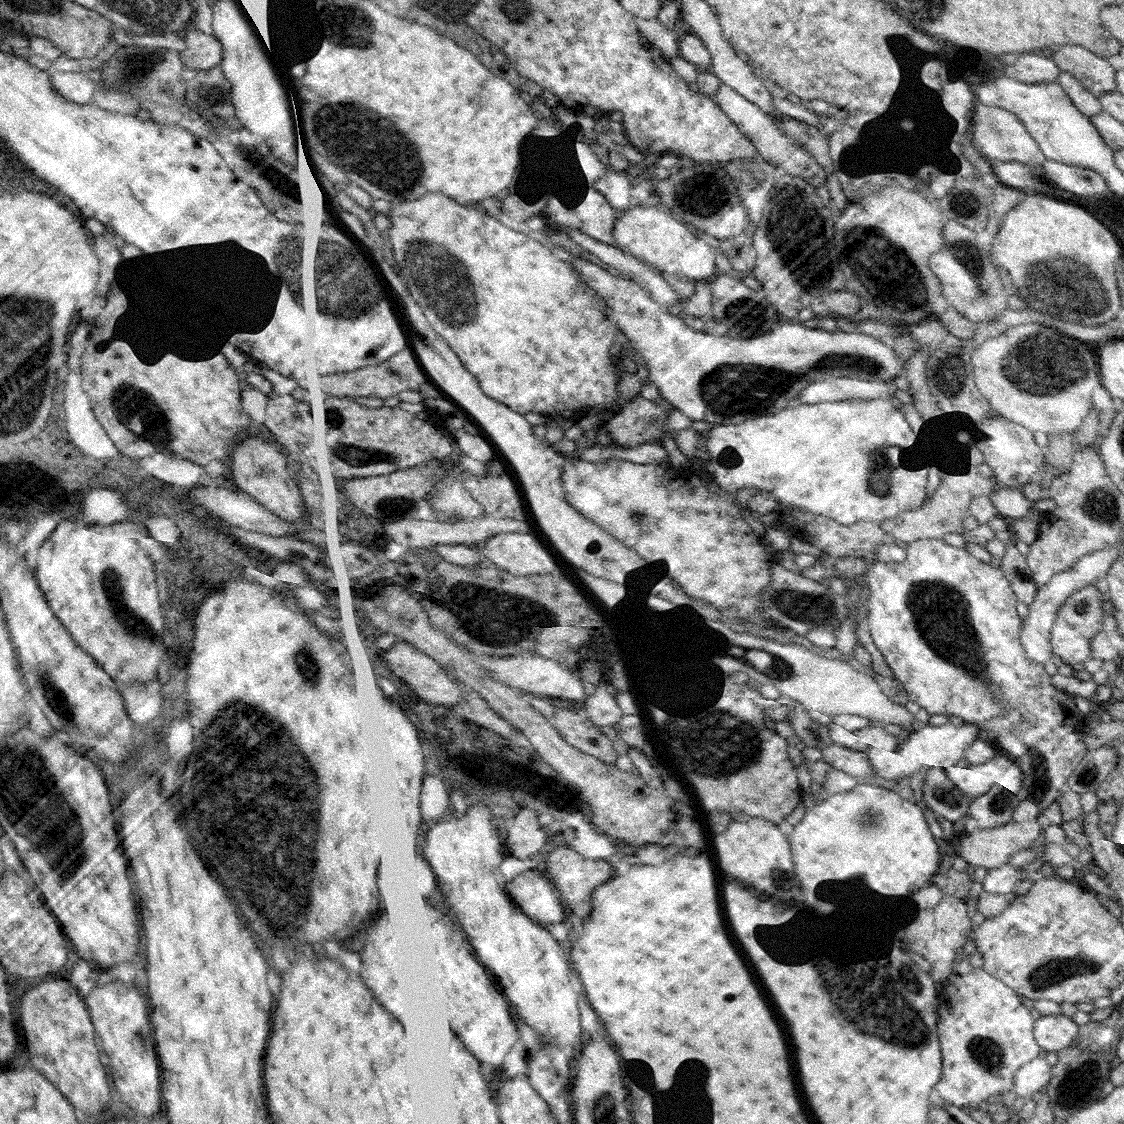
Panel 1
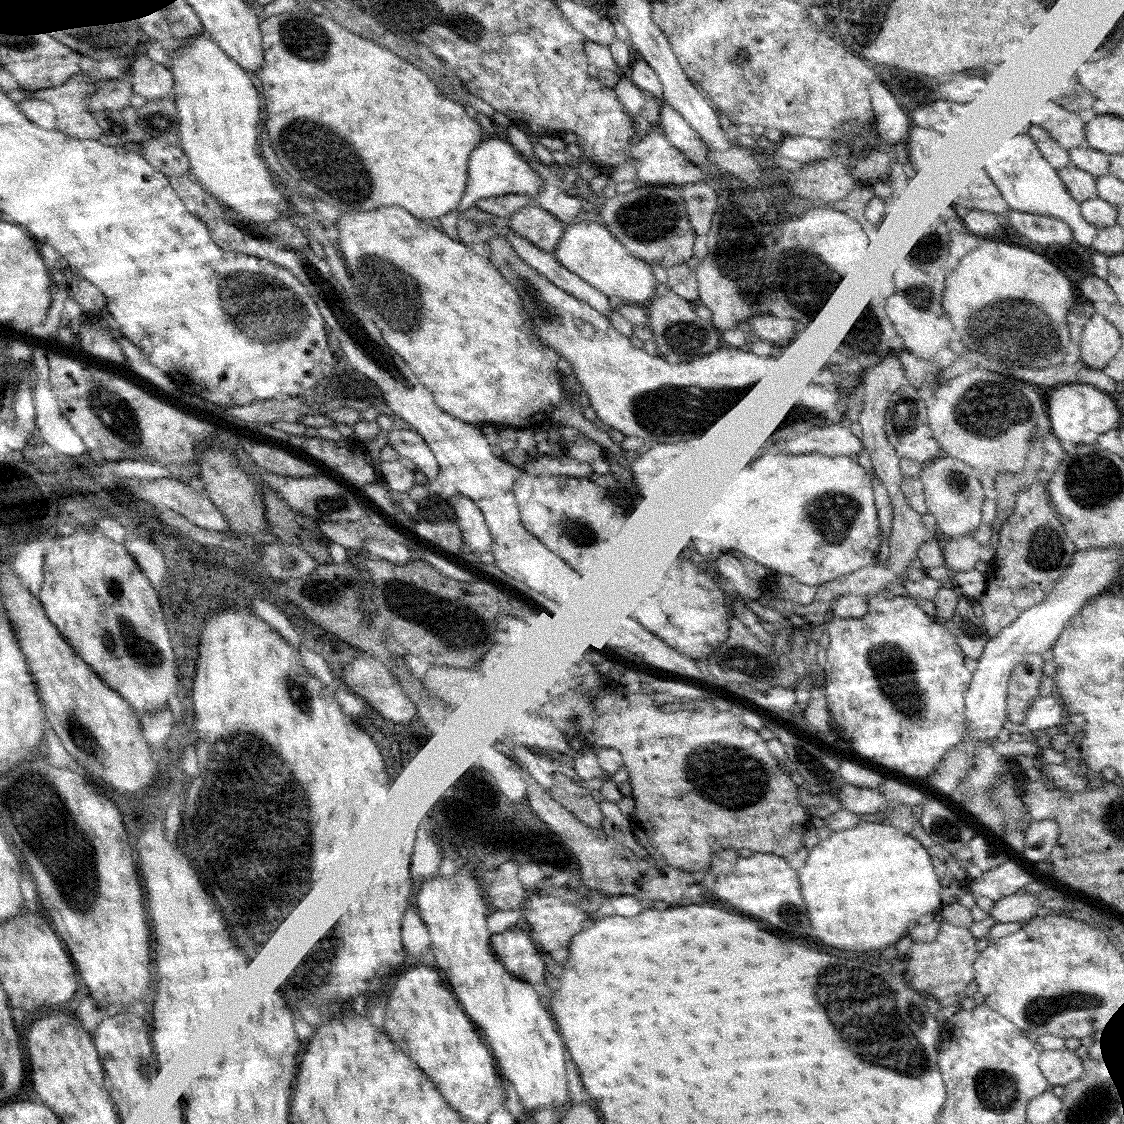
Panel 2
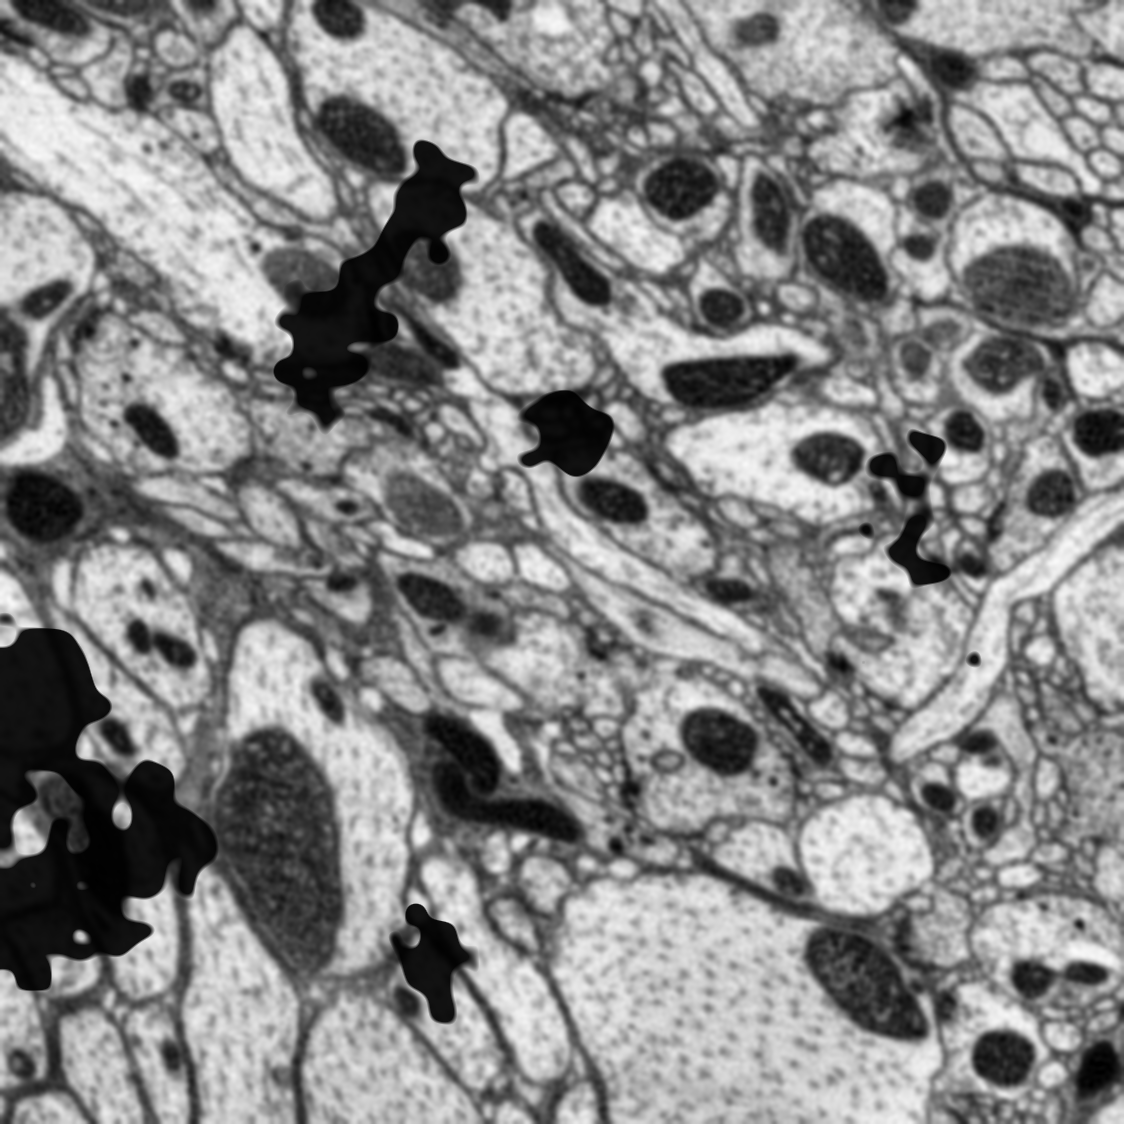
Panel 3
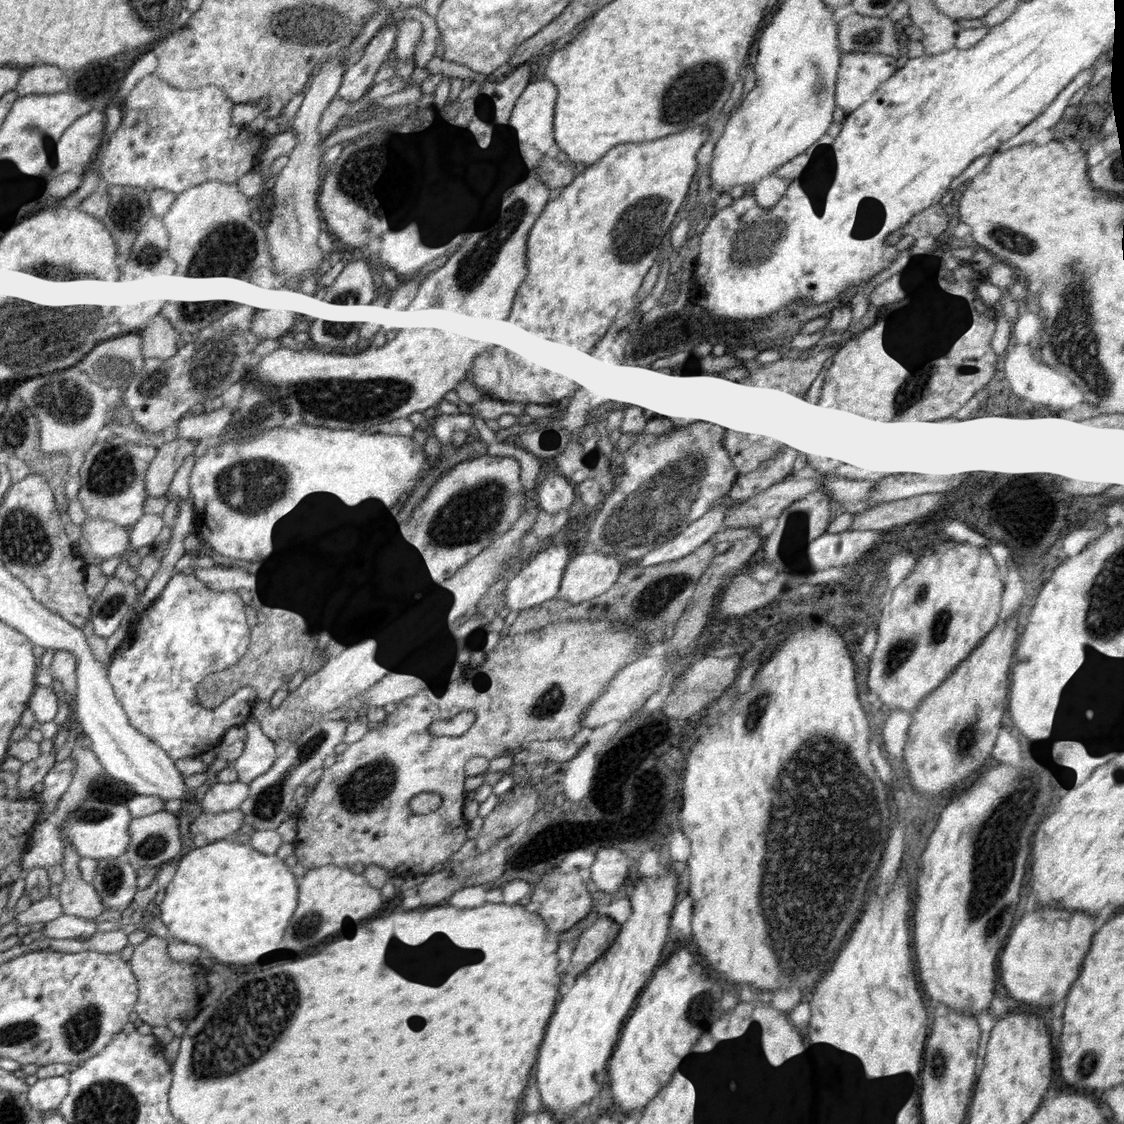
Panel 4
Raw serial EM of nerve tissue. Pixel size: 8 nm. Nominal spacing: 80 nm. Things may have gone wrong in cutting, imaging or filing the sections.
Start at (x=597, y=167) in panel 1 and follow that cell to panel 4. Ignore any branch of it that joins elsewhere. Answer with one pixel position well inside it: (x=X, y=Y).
(x=532, y=119)

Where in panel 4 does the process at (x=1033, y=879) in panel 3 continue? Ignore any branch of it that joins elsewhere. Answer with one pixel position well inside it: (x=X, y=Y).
(x=65, y=928)

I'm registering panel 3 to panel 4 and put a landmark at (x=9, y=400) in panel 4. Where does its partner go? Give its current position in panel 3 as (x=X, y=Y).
(x=1057, y=357)

